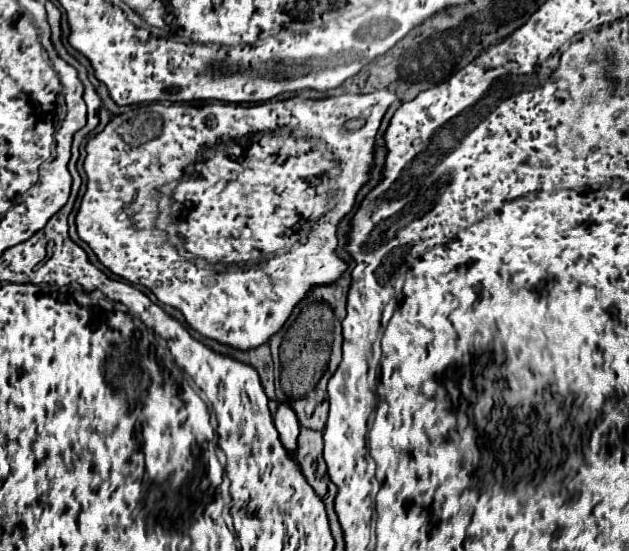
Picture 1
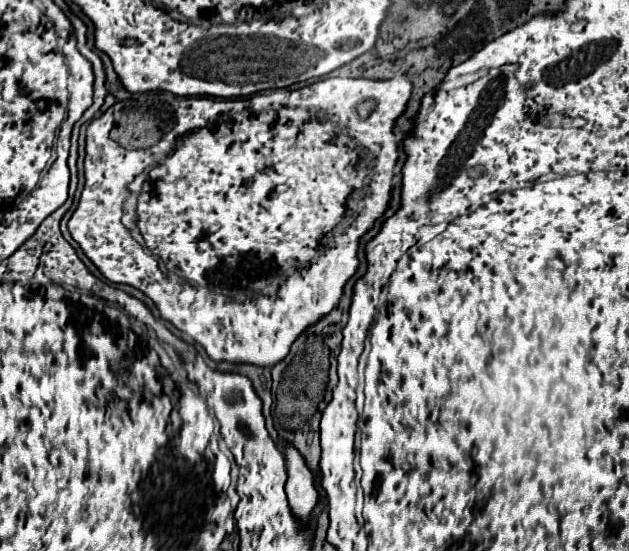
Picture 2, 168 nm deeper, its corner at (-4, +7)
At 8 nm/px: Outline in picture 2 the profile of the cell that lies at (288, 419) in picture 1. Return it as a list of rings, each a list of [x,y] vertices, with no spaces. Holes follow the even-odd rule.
[[[282,440],[282,454],[286,458],[286,468],[288,468],[286,494],[290,508],[294,516],[308,522],[318,500],[318,492],[314,488],[314,474],[310,472],[304,456],[288,440]]]

